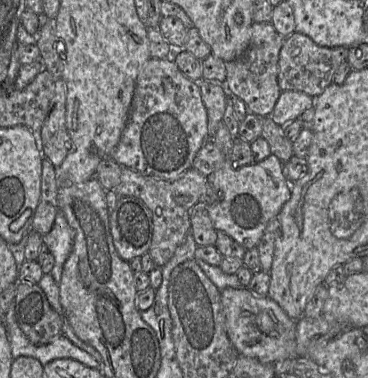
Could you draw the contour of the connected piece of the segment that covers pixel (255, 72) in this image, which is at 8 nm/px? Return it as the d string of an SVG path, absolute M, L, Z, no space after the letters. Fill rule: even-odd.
M253 22L250 43L245 53L236 60L225 62L226 80L224 85L232 97L238 97L244 101L247 113L264 118L270 116L273 111L282 92L278 85L278 61L283 42L284 38L271 23Z

